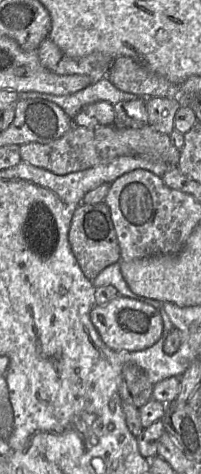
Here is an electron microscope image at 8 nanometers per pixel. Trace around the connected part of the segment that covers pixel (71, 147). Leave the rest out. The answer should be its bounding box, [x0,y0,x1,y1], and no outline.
[19,125,180,175]

